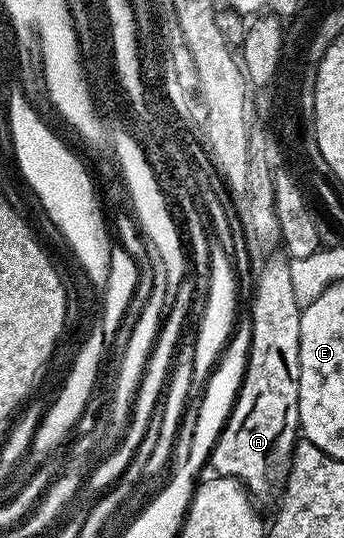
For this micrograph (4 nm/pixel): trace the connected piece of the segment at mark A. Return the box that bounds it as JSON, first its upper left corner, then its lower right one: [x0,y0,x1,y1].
[209,259,301,498]

